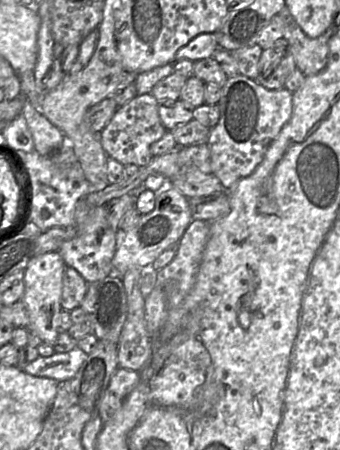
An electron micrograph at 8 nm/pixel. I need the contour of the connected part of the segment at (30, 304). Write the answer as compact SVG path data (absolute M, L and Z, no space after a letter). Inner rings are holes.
M58 251L47 252L32 258L24 270L25 291L22 301L29 317L28 330L35 330L42 342L53 346L59 335L58 321L62 310L63 274L66 264Z

